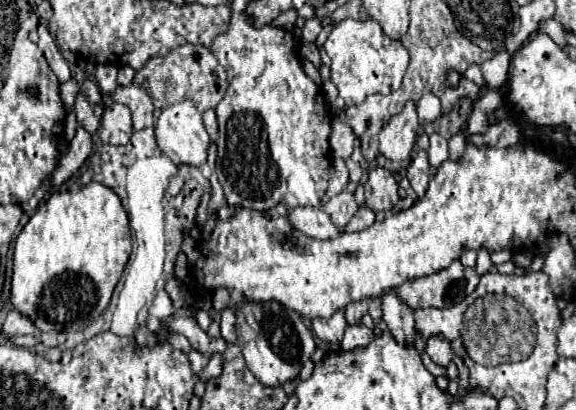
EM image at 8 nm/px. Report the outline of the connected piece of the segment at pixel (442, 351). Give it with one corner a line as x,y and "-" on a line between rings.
432,336
426,344
426,352
434,364
448,368
450,360
452,360
452,350
450,350
450,344
442,336

